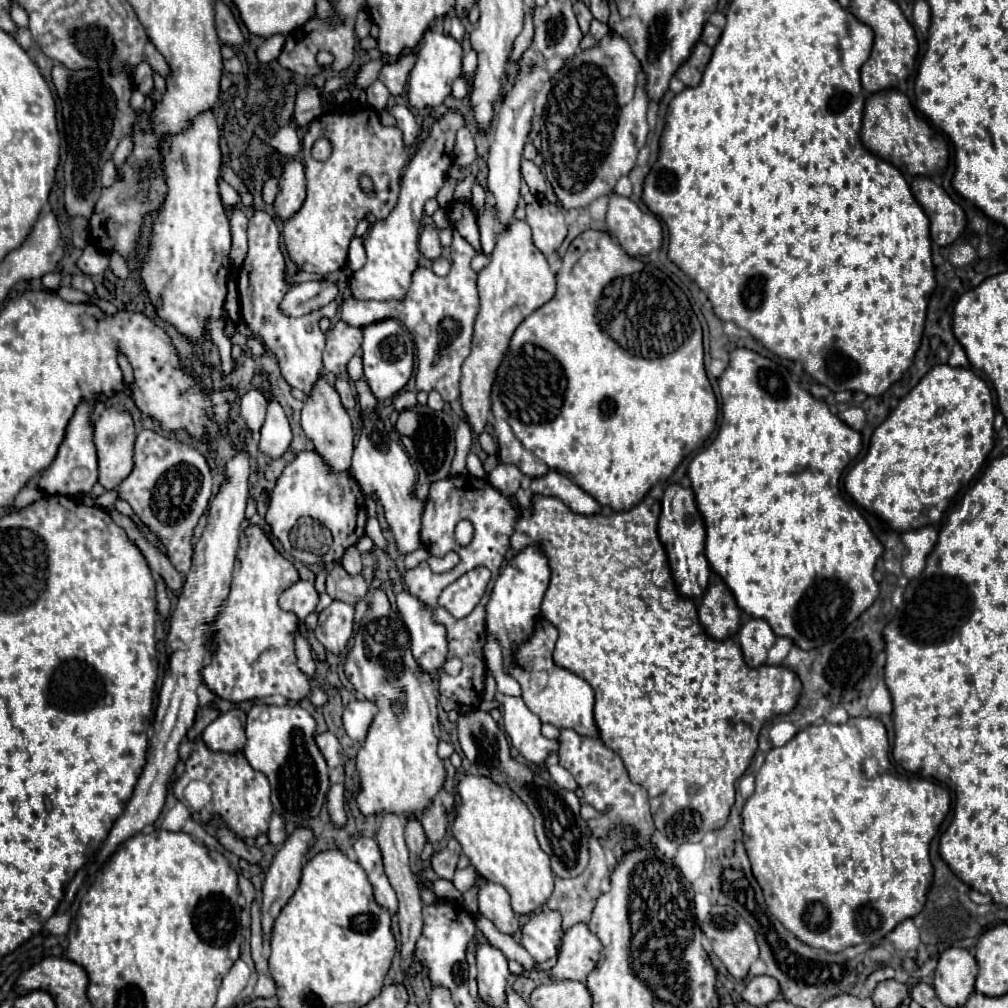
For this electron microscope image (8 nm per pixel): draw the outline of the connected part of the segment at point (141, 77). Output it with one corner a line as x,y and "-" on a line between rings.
141,62
135,68
135,76
133,76
133,84
139,92
149,94
153,90
153,68
147,62

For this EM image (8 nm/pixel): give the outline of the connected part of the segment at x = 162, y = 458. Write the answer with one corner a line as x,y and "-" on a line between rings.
143,430
143,432
137,434
133,462
135,462
135,466
133,466
131,474
119,484
119,490
117,490
119,498
123,498
131,504
131,508
141,518
141,522
147,524
147,528
157,536
161,548
165,550
167,558
171,560
171,564
185,576
189,566
191,566
191,536
193,536
193,530
195,530
199,518
209,510
211,486
213,486
211,470
209,470
205,458
195,448
185,446
181,442
173,442
173,440
169,440
163,434
157,434
153,430

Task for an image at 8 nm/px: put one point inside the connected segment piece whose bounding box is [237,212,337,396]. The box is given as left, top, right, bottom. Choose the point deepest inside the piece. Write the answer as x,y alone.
298,343

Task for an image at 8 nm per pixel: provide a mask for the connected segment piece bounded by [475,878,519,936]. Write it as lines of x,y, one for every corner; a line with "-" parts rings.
477,878
475,882
479,884
479,912
485,914
499,932
513,936
519,930
519,918
509,904
509,894
505,892
505,888
481,878

